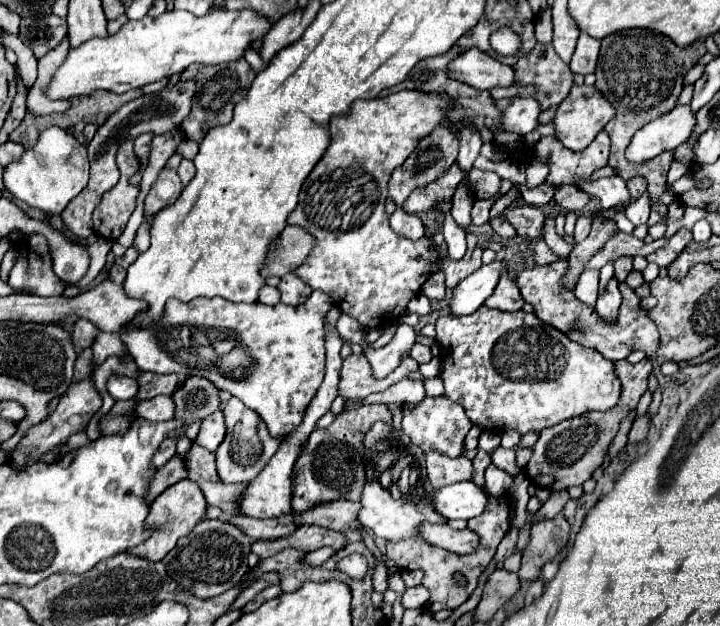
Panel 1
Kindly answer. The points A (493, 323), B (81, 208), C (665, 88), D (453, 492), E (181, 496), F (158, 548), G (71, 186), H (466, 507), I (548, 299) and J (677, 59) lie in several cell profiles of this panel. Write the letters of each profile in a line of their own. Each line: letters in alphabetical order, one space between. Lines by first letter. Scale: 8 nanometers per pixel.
A
B
C J
D H
E F
G
I

